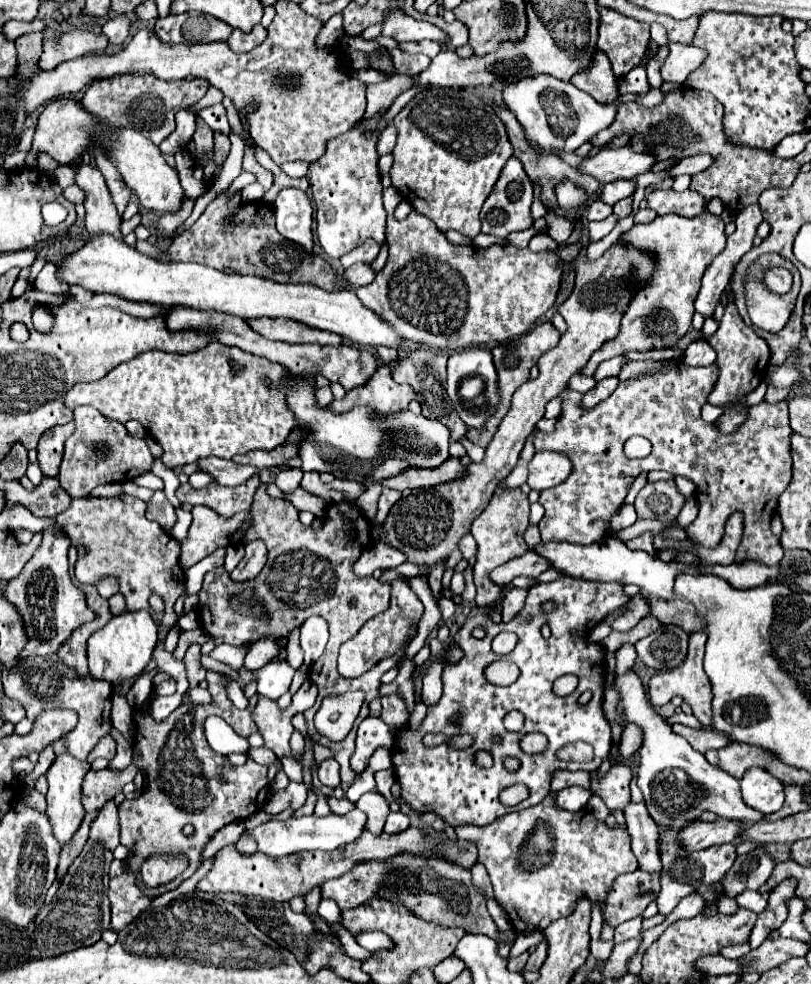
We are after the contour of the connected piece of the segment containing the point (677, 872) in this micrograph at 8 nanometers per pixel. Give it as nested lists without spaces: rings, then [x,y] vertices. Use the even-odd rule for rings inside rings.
[[[665,831],[661,835],[661,847],[665,847],[665,851],[661,851],[661,861],[663,861],[661,883],[663,883],[663,887],[661,887],[661,895],[657,897],[657,907],[659,907],[661,915],[669,915],[685,895],[705,889],[709,883],[719,881],[721,875],[725,875],[725,871],[733,865],[735,857],[737,857],[733,843],[715,845],[715,847],[709,847],[695,855],[685,855],[685,851],[681,851],[681,847],[677,847],[673,843],[673,831]]]

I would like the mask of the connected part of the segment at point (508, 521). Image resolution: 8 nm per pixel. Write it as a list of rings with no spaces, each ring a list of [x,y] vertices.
[[[497,489],[497,493],[493,495],[491,503],[487,505],[487,509],[473,521],[471,525],[471,533],[477,541],[477,563],[475,563],[475,585],[477,585],[477,597],[475,603],[481,609],[491,609],[497,605],[497,601],[503,595],[503,587],[497,587],[495,583],[489,583],[489,571],[493,571],[497,565],[507,563],[515,557],[521,557],[529,551],[523,533],[529,525],[529,501],[527,495],[521,493],[519,489]]]

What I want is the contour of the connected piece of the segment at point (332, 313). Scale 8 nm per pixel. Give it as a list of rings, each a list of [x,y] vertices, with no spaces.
[[[95,235],[83,249],[63,257],[59,263],[59,275],[69,285],[81,285],[93,293],[115,293],[133,301],[183,305],[193,309],[215,309],[233,313],[241,319],[251,317],[289,317],[309,327],[331,331],[343,339],[351,339],[361,345],[385,345],[403,349],[403,337],[393,331],[387,323],[381,323],[373,311],[361,307],[361,301],[353,291],[325,291],[309,285],[287,285],[273,283],[255,275],[227,275],[217,269],[199,263],[173,263],[157,261],[141,255],[125,241],[113,235]]]

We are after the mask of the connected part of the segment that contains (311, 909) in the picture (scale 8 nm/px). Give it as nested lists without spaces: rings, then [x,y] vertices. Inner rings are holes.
[[[321,885],[315,886],[307,895],[305,895],[307,916],[313,921],[322,919],[317,913],[317,908],[321,900]]]

